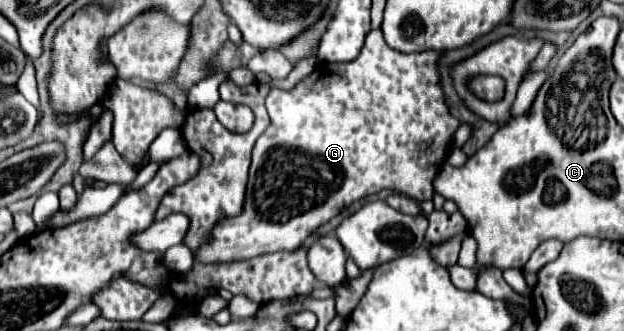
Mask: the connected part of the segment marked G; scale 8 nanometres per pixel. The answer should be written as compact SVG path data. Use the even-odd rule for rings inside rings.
M372 30L356 60L346 64L318 64L294 90L272 88L266 98L272 124L258 138L252 152L246 212L238 220L224 220L222 226L214 228L214 240L198 252L198 258L206 262L218 258L246 260L262 252L294 250L344 208L380 190L406 194L420 202L432 200L432 180L460 126L444 104L436 72L438 56L440 52L396 52L384 42L382 30Z

